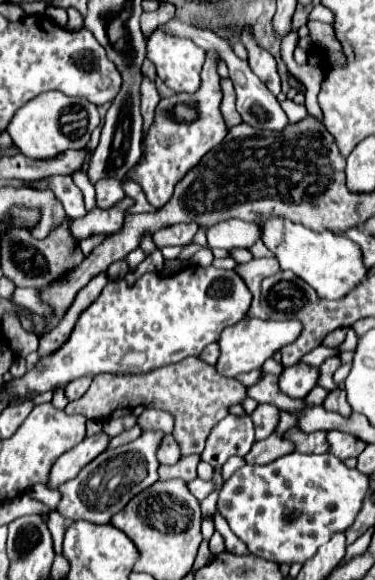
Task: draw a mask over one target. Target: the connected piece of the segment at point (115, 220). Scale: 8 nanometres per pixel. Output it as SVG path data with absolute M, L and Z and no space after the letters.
M125 197L125 199L121 199L119 203L115 203L115 205L109 207L109 209L95 207L95 209L89 211L85 217L73 221L71 233L73 233L77 239L83 239L83 237L95 235L95 233L105 233L105 235L117 233L117 231L123 227L125 211L127 211L131 205L133 205L133 199L131 199L131 197Z

